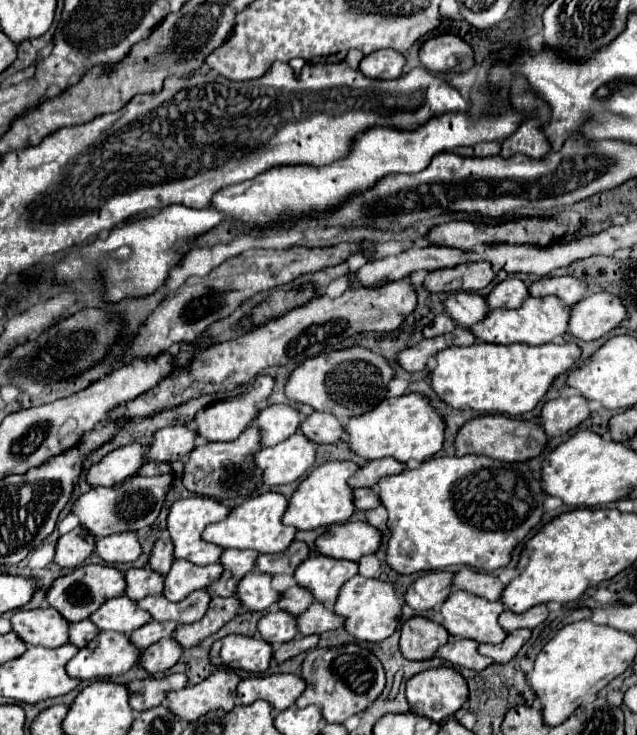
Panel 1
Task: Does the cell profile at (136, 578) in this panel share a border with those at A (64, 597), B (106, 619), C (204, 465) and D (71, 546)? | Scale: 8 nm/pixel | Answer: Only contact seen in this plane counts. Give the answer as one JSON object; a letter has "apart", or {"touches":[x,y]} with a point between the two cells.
{"A":{"touches":[125,582]},"B":{"touches":[131,597]},"C":"apart","D":"apart"}

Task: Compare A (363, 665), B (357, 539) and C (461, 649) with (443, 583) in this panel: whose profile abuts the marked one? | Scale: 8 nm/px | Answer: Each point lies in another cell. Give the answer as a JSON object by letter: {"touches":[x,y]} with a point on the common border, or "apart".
{"A":"apart","B":"apart","C":"apart"}

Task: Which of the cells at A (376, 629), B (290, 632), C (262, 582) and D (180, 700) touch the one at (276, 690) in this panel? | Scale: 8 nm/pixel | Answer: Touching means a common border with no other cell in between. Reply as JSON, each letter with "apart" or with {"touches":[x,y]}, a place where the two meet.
{"A":"apart","B":"apart","C":"apart","D":{"touches":[236,691]}}

